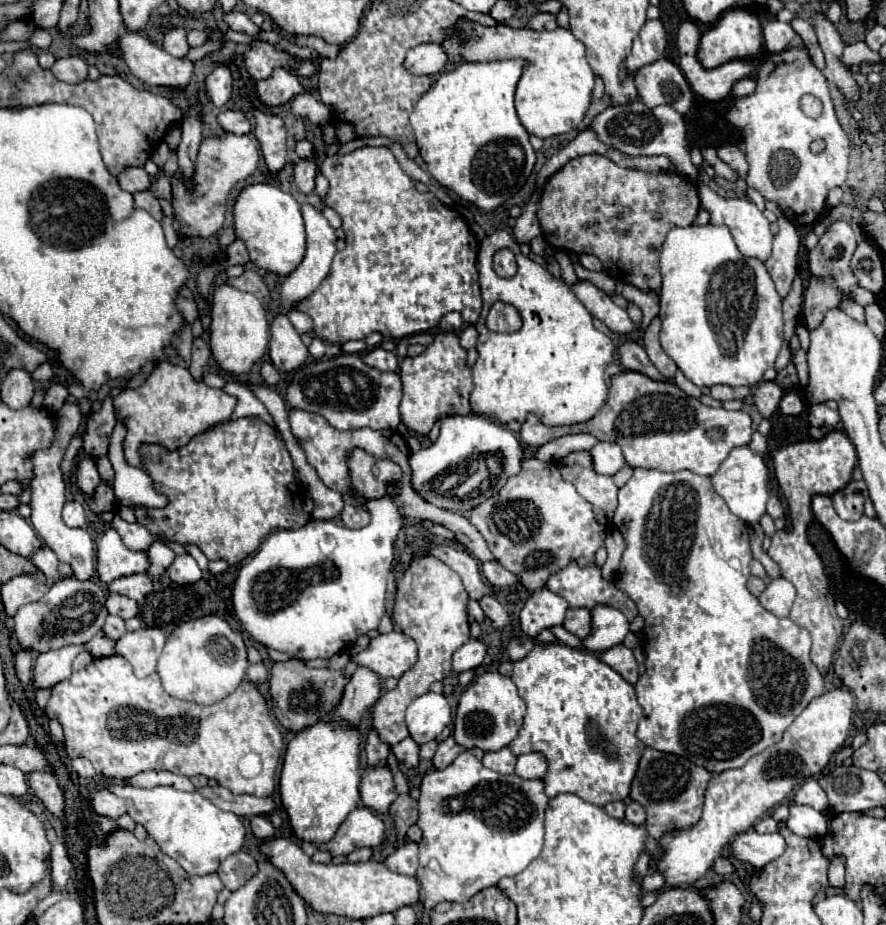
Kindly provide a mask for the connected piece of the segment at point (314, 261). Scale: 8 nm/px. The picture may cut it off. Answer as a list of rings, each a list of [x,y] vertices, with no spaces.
[[[302,204],[302,216],[304,216],[304,224],[306,224],[306,256],[304,256],[302,264],[290,276],[286,276],[286,280],[282,284],[282,302],[284,302],[286,310],[290,310],[290,306],[294,302],[310,296],[320,286],[320,282],[328,276],[332,258],[336,254],[336,240],[338,240],[336,230],[328,224],[322,210],[314,208],[312,204]]]

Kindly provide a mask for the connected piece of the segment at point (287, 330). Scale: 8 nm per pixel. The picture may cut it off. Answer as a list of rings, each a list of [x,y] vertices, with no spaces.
[[[276,316],[270,328],[270,358],[280,372],[294,372],[308,362],[310,352],[286,316]]]

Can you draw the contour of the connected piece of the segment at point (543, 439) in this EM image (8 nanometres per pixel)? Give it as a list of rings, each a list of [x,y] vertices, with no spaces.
[[[624,370],[622,374],[616,374],[610,378],[608,400],[594,418],[590,418],[582,424],[572,424],[572,426],[544,426],[534,414],[530,414],[530,416],[526,416],[526,422],[522,424],[520,436],[530,446],[544,446],[550,440],[560,438],[564,434],[572,434],[572,432],[588,432],[588,434],[596,436],[598,440],[620,444],[624,450],[624,458],[626,458],[628,466],[632,466],[632,468],[638,468],[638,466],[640,468],[656,468],[660,472],[690,470],[700,476],[712,476],[732,448],[744,446],[750,442],[752,420],[742,410],[728,412],[724,408],[708,408],[700,400],[686,396],[674,382],[658,382],[658,380],[650,380],[644,374]]]

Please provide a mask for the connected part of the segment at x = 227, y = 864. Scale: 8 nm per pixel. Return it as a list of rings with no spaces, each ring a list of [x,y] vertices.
[[[236,852],[218,866],[216,874],[228,890],[238,890],[256,874],[256,860],[246,852]]]

